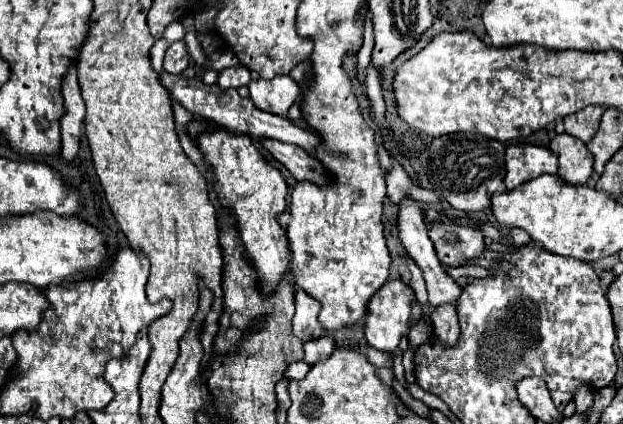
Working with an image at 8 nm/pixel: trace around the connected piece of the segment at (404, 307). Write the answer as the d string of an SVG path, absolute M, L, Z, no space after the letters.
M387 281L367 303L367 317L365 317L365 339L373 349L379 351L393 351L399 347L401 335L409 329L409 305L413 299L413 289L403 281Z

